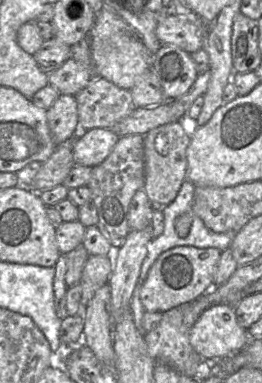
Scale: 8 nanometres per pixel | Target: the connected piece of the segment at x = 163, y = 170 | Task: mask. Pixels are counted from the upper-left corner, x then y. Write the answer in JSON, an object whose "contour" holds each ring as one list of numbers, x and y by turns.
{"contour":[[178,121,151,129,143,136,145,156,145,184,143,189,153,208,165,207,176,198,183,181,187,178,186,151,190,137]]}

